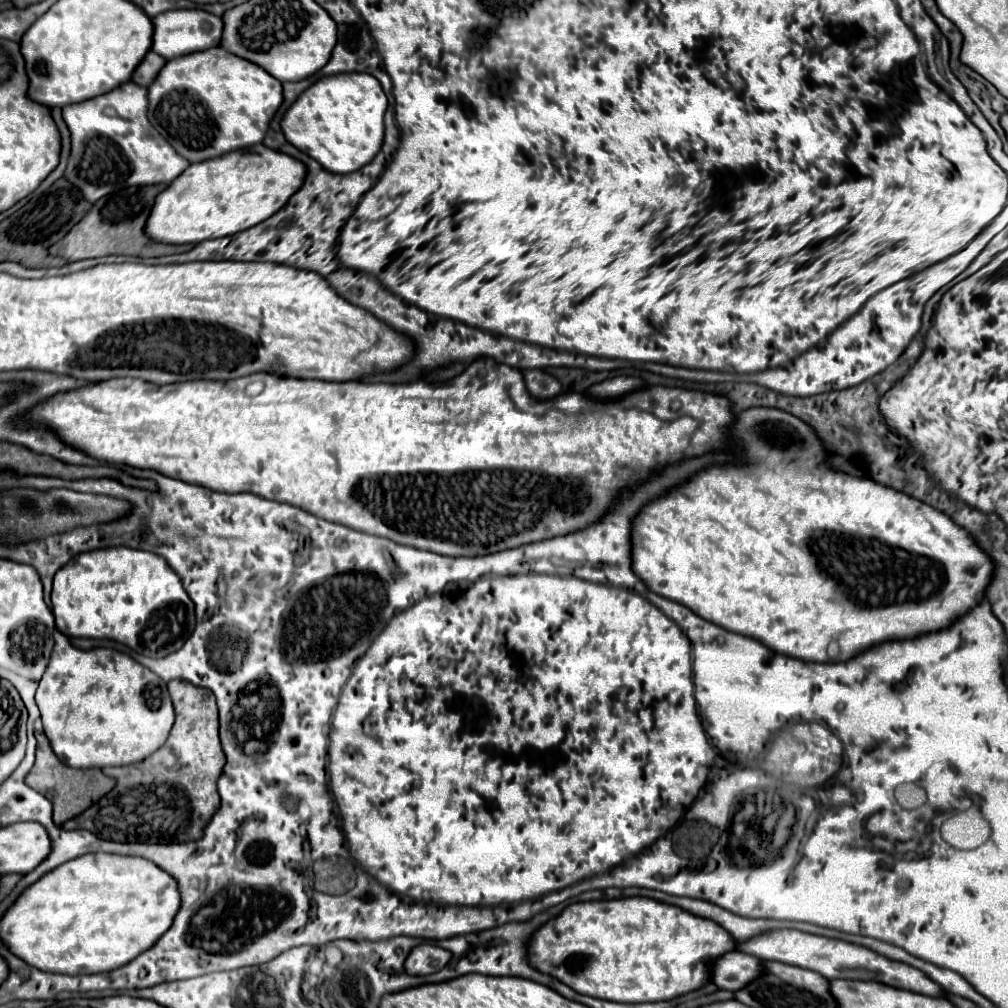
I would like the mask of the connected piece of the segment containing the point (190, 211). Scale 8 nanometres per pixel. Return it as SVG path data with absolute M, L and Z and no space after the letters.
M264 144L192 164L154 198L144 234L164 244L198 244L210 238L232 236L280 210L292 192L300 188L304 174L302 162Z

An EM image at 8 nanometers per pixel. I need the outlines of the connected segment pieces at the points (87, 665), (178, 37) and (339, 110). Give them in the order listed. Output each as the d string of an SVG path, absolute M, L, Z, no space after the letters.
M60 632L54 634L54 640L56 644L48 670L36 690L36 704L42 712L44 732L60 762L70 768L106 768L142 762L154 754L168 740L174 724L174 708L166 682L118 650L78 650Z
M204 10L164 12L164 14L158 14L156 18L152 18L152 24L154 24L152 52L156 52L158 56L162 56L166 60L214 48L220 44L220 36L222 36L222 18L218 18L210 12L204 12Z
M334 74L304 90L284 114L280 128L292 146L306 152L328 172L350 174L366 166L380 152L386 106L386 94L374 76Z

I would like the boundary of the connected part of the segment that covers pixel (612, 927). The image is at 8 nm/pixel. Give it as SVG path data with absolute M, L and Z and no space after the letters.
M620 898L570 904L558 918L544 924L532 936L532 962L540 972L552 974L580 994L612 1002L664 1002L706 986L712 964L736 950L736 938L708 918L694 916L672 904L650 898Z

